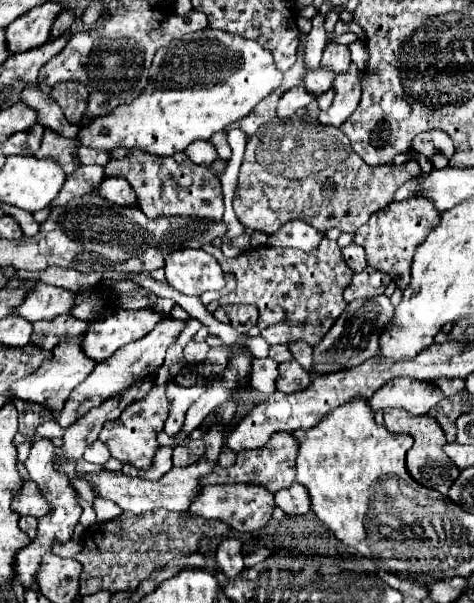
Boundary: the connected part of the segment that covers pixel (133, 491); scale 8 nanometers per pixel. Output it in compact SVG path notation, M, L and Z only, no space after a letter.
M214 425L207 435L204 436L204 442L206 445L205 452L202 455L202 459L194 463L194 465L188 465L188 467L172 467L162 479L158 481L144 481L144 479L132 479L132 477L126 477L122 471L104 471L104 473L86 473L86 475L80 475L80 479L86 479L94 491L96 497L100 499L110 499L114 501L116 505L120 505L122 511L130 511L134 515L142 515L146 511L154 511L154 509L168 509L168 511L186 511L188 505L194 501L194 497L198 495L200 487L198 487L198 479L204 477L206 473L212 471L218 462L218 456L222 448L224 427L222 425Z

